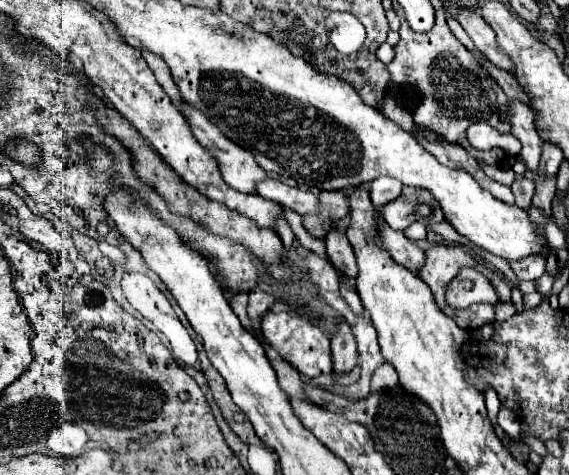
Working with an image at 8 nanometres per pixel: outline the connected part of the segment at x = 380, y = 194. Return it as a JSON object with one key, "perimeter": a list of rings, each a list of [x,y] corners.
{"perimeter":[[[384,176],[384,178],[376,178],[376,182],[370,182],[370,198],[378,210],[380,206],[398,198],[400,192],[402,192],[402,182],[396,178]]]}

